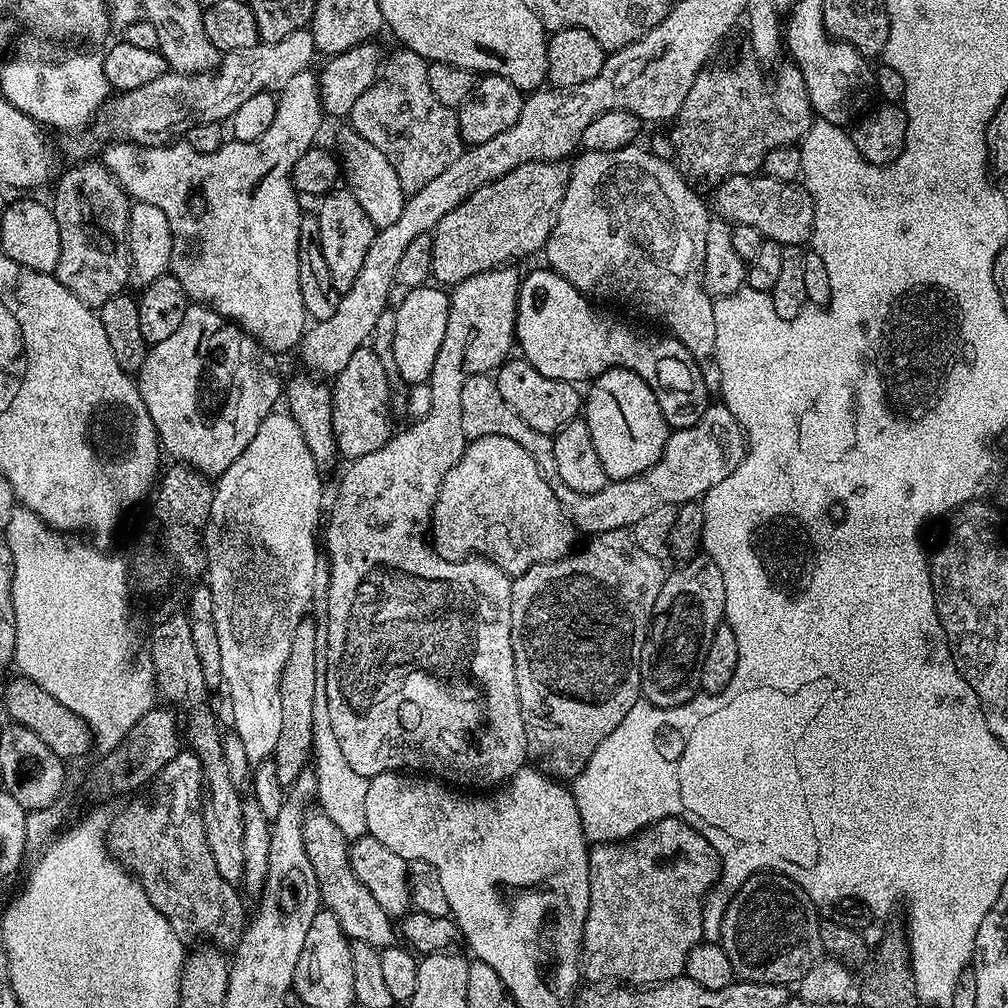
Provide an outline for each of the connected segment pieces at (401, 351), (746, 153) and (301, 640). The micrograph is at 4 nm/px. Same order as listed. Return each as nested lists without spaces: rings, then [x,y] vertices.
[[[425,286],[407,289],[403,295],[404,301],[395,309],[394,357],[401,381],[411,386],[425,383],[432,373],[438,346],[442,346],[442,338],[446,334],[449,293],[440,286]]]
[[[755,63],[752,64],[736,64],[733,68],[706,66],[698,74],[698,78],[694,78],[694,86],[690,86],[690,94],[686,94],[686,102],[682,102],[682,110],[674,121],[680,152],[694,175],[719,182],[727,180],[729,176],[759,173],[770,150],[795,145],[810,130],[814,113],[806,86],[800,79],[800,69],[795,66],[777,67],[772,84],[767,84],[763,74],[759,72],[761,69]]]
[[[305,618],[301,621],[298,626],[298,630],[294,634],[294,642],[290,642],[290,656],[286,658],[286,666],[282,666],[282,678],[280,679],[280,693],[282,694],[282,731],[280,731],[278,737],[278,746],[276,747],[275,761],[276,769],[278,770],[278,782],[285,786],[290,786],[291,784],[298,779],[298,777],[306,770],[306,767],[310,762],[310,755],[313,751],[312,749],[312,735],[314,734],[314,725],[313,725],[313,695],[314,695],[314,684],[315,678],[318,675],[318,664],[316,668],[316,624],[311,618]]]

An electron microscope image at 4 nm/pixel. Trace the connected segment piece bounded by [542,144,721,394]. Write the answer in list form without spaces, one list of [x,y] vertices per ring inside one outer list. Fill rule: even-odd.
[[[635,144],[616,151],[590,152],[586,150],[579,153],[573,159],[569,167],[567,188],[564,191],[562,202],[559,203],[552,230],[542,249],[542,254],[546,256],[545,263],[547,267],[551,268],[552,271],[556,272],[558,275],[566,278],[566,280],[570,282],[571,285],[574,285],[580,292],[592,294],[592,291],[595,290],[602,298],[608,298],[620,304],[624,304],[634,310],[638,310],[642,315],[666,325],[671,331],[669,333],[686,346],[686,350],[690,351],[691,357],[697,362],[708,392],[710,394],[716,394],[719,393],[721,386],[721,370],[717,362],[717,331],[715,329],[713,310],[715,301],[713,297],[704,291],[700,273],[700,269],[703,267],[705,260],[706,233],[709,230],[709,222],[712,219],[710,208],[709,205],[707,208],[697,192],[669,163],[669,159],[657,156],[653,151],[649,149],[646,151],[640,147],[641,145]]]

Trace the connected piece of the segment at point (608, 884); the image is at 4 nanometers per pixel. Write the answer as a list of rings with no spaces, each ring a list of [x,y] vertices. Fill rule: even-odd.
[[[667,816],[665,820],[659,820],[653,824],[648,825],[647,828],[640,829],[635,836],[629,836],[627,840],[623,842],[613,842],[610,844],[597,844],[588,853],[588,869],[590,870],[590,906],[588,907],[588,913],[586,914],[586,922],[584,923],[584,942],[582,945],[582,972],[585,977],[588,976],[589,981],[592,982],[623,982],[628,986],[651,986],[654,984],[661,984],[666,982],[670,978],[675,976],[684,975],[684,967],[686,966],[686,958],[690,954],[690,950],[694,950],[694,946],[704,940],[704,917],[706,915],[706,909],[704,909],[704,895],[712,888],[712,883],[716,879],[721,879],[722,876],[722,858],[718,854],[718,850],[714,847],[708,839],[704,837],[703,831],[699,827],[693,826],[687,819],[679,816]]]

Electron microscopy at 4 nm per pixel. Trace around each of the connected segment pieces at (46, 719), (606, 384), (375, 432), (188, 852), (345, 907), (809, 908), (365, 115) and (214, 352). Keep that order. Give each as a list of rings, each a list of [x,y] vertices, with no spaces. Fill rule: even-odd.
[[[16,674],[16,677],[13,675],[2,689],[4,708],[8,711],[7,719],[11,723],[34,730],[34,734],[38,734],[38,738],[42,738],[42,742],[46,742],[46,746],[50,746],[50,750],[54,750],[54,754],[58,754],[62,761],[71,762],[87,754],[88,744],[90,748],[94,736],[88,730],[88,723],[78,714],[74,714],[74,710],[62,706],[62,702],[55,700],[51,694],[46,694],[42,686],[38,686],[23,674]]]
[[[612,368],[597,376],[587,388],[582,418],[590,426],[594,450],[598,450],[602,470],[606,470],[609,481],[625,480],[654,466],[662,458],[670,429],[650,386],[630,370]]]
[[[365,346],[359,348],[355,354],[350,358],[350,362],[346,362],[346,366],[342,366],[342,370],[334,377],[334,383],[331,385],[332,389],[332,417],[334,418],[334,434],[336,435],[336,451],[342,457],[345,456],[345,461],[351,462],[362,458],[362,454],[374,454],[382,447],[388,440],[392,439],[394,435],[394,428],[388,425],[388,392],[390,392],[390,385],[387,380],[386,371],[382,370],[382,365],[378,362],[378,356],[372,352],[371,347]]]
[[[182,750],[171,760],[151,785],[152,801],[148,805],[132,804],[111,817],[106,843],[114,859],[120,861],[146,890],[146,898],[154,902],[158,914],[170,922],[170,930],[185,942],[208,935],[213,945],[221,950],[235,948],[246,927],[241,893],[233,885],[218,882],[210,846],[206,846],[204,823],[200,817],[202,803],[202,773],[200,759],[190,750]]]
[[[321,810],[309,811],[302,825],[302,840],[306,842],[306,856],[310,858],[310,866],[314,866],[314,874],[318,878],[320,903],[327,911],[338,918],[345,936],[349,941],[368,943],[372,948],[390,948],[397,943],[398,928],[393,917],[378,906],[374,894],[354,874],[348,865],[348,849],[350,840],[342,830]]]
[[[761,870],[753,872],[745,884],[735,889],[732,901],[722,909],[722,926],[719,944],[730,958],[733,973],[739,979],[750,982],[774,982],[775,984],[795,985],[821,959],[822,949],[819,940],[819,926],[822,919],[817,905],[812,903],[806,890],[798,886],[782,872]]]
[[[403,46],[397,47],[392,57],[383,61],[379,76],[354,102],[350,117],[350,127],[372,148],[377,148],[380,155],[390,158],[390,166],[398,174],[405,194],[422,190],[426,182],[438,178],[450,162],[464,153],[464,139],[460,137],[460,122],[457,113],[442,106],[430,90],[428,77],[429,61]]]
[[[195,302],[189,303],[186,318],[182,318],[182,323],[178,325],[178,330],[174,330],[174,334],[170,334],[170,338],[165,338],[164,341],[149,347],[146,362],[142,362],[140,371],[135,373],[134,376],[136,388],[140,392],[142,402],[146,402],[146,410],[156,427],[156,435],[160,437],[161,449],[167,455],[169,452],[173,461],[189,464],[192,468],[197,468],[203,476],[219,478],[236,461],[238,454],[242,454],[242,450],[246,450],[246,446],[250,446],[250,442],[254,442],[254,434],[258,434],[258,426],[262,426],[262,422],[277,407],[276,399],[279,396],[281,399],[282,384],[280,388],[280,372],[276,369],[276,360],[277,357],[273,353],[269,352],[267,348],[263,348],[258,341],[248,333],[243,332],[231,320],[218,315],[212,308],[205,308],[204,305]]]

